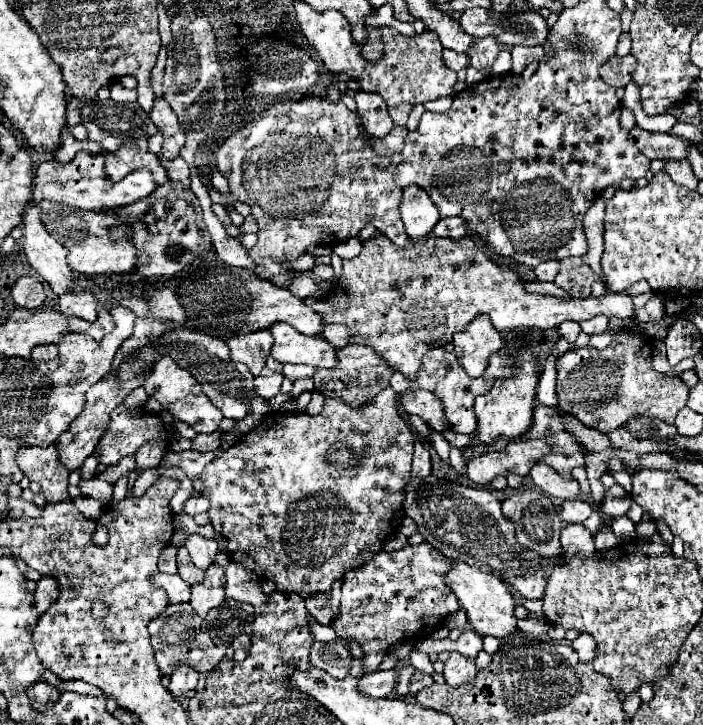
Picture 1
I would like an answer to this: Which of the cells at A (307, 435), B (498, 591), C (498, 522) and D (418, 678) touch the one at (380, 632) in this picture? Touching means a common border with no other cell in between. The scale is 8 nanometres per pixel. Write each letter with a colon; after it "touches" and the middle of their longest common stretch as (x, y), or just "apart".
A: touches (350, 569)
B: touches (450, 588)
C: touches (437, 550)
D: apart

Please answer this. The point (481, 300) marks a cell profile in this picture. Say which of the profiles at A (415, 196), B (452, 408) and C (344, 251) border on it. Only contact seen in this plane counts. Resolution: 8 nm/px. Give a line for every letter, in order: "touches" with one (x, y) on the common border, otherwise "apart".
A: touches (422, 237)
B: touches (423, 356)
C: touches (357, 254)

